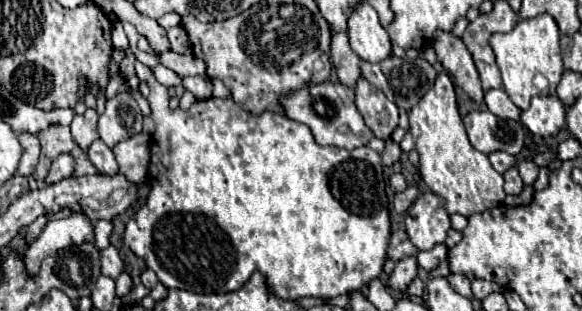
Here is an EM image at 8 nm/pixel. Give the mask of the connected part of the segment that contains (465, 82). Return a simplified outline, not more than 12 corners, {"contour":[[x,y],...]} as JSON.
{"contour":[[437,30],[433,48],[459,88],[483,106],[477,68],[461,38]]}

